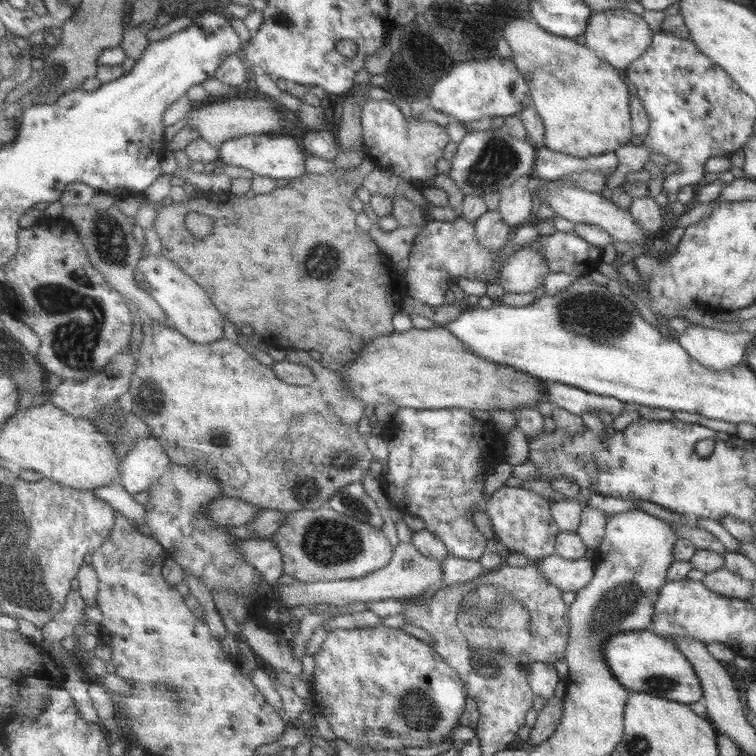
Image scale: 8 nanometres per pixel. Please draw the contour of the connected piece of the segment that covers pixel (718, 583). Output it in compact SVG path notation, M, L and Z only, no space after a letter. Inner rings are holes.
M725 568L707 572L701 581L708 590L720 596L744 600L752 597L752 581L744 580Z

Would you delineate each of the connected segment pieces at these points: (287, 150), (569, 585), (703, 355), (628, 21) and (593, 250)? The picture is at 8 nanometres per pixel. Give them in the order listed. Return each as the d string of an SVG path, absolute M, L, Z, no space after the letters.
M253 134L241 135L225 142L220 148L220 159L222 162L232 166L246 168L252 173L272 178L286 178L294 182L297 178L304 176L306 170L306 155L300 142L287 134Z
M556 552L532 564L536 564L536 567L542 571L543 577L558 586L560 590L576 593L592 580L596 568L594 556L590 559L568 561Z
M690 322L685 333L676 334L676 339L684 351L692 358L692 361L712 370L728 370L734 365L745 363L745 356L748 351L748 342L752 340L749 332L724 332L716 326L706 327Z
M628 9L594 11L588 19L584 34L585 45L600 59L624 71L638 60L652 44L653 33L642 15Z
M572 231L539 235L525 247L539 250L550 273L563 272L573 277L586 276L598 270L598 266L603 262L603 248L586 242Z

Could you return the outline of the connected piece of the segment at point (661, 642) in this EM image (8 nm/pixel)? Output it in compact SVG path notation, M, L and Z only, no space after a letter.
M644 629L620 632L603 644L603 653L616 680L631 692L650 693L687 705L702 701L703 688L698 675L681 650L673 641L667 641L666 637L662 639L656 633Z

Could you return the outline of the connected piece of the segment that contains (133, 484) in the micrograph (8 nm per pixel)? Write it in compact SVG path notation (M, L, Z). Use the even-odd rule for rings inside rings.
M155 435L139 440L128 452L123 464L123 483L134 495L161 483L173 465L159 438Z

